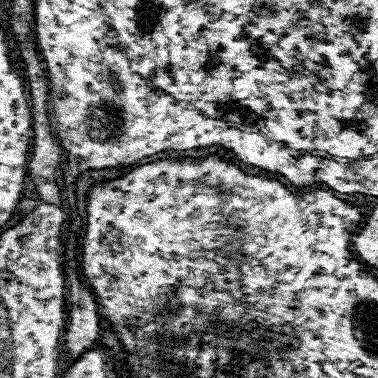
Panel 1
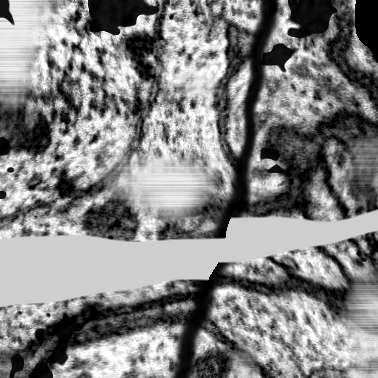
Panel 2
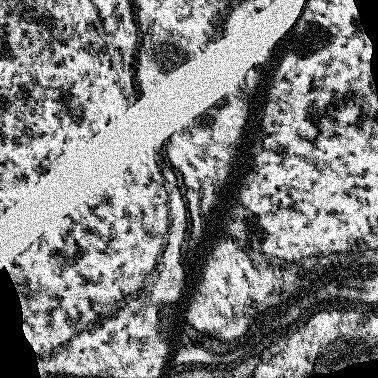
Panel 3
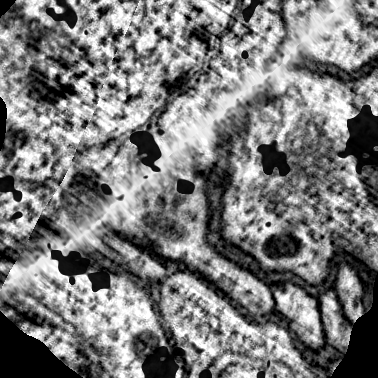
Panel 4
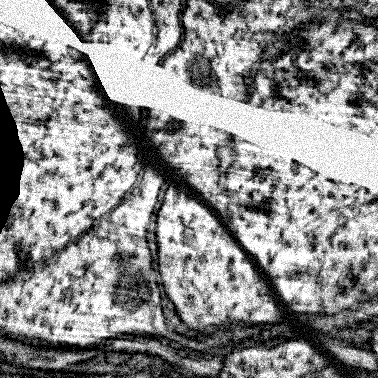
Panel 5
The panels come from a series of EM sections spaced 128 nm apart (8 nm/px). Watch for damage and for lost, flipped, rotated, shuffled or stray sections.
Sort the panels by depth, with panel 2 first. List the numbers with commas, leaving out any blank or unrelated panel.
2, 4, 1, 5, 3

